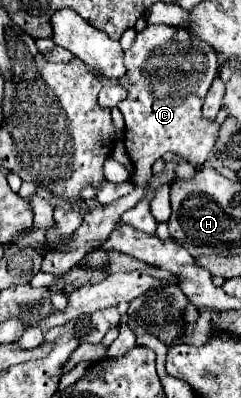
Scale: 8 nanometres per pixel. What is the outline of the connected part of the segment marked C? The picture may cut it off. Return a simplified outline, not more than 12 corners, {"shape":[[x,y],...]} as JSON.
{"shape":[[146,26],[126,50],[124,144],[134,184],[166,152],[202,164],[218,54]]}

